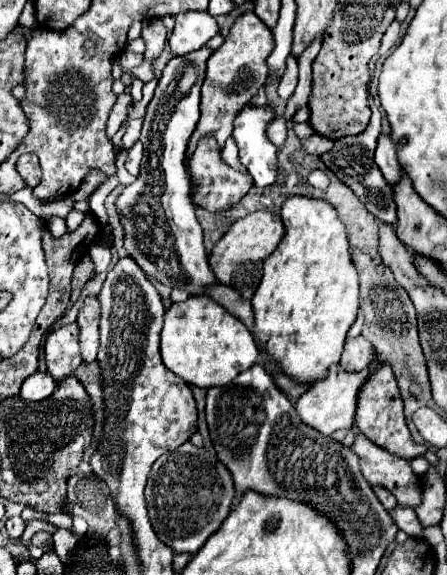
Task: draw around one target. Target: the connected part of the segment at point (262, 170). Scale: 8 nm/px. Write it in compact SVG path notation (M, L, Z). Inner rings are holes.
M246 105L234 119L234 139L240 147L240 161L254 177L256 187L268 187L276 181L278 149L268 141L266 127L274 119L268 105Z

